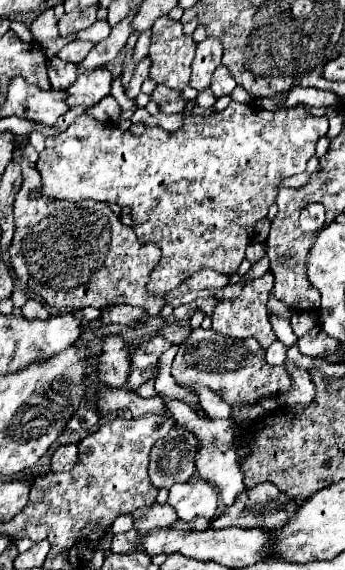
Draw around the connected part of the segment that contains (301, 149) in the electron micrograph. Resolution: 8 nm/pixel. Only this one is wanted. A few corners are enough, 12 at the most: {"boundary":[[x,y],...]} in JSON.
{"boundary":[[231,101],[139,137],[79,115],[43,197],[131,207],[165,297],[235,273],[327,117]]}

